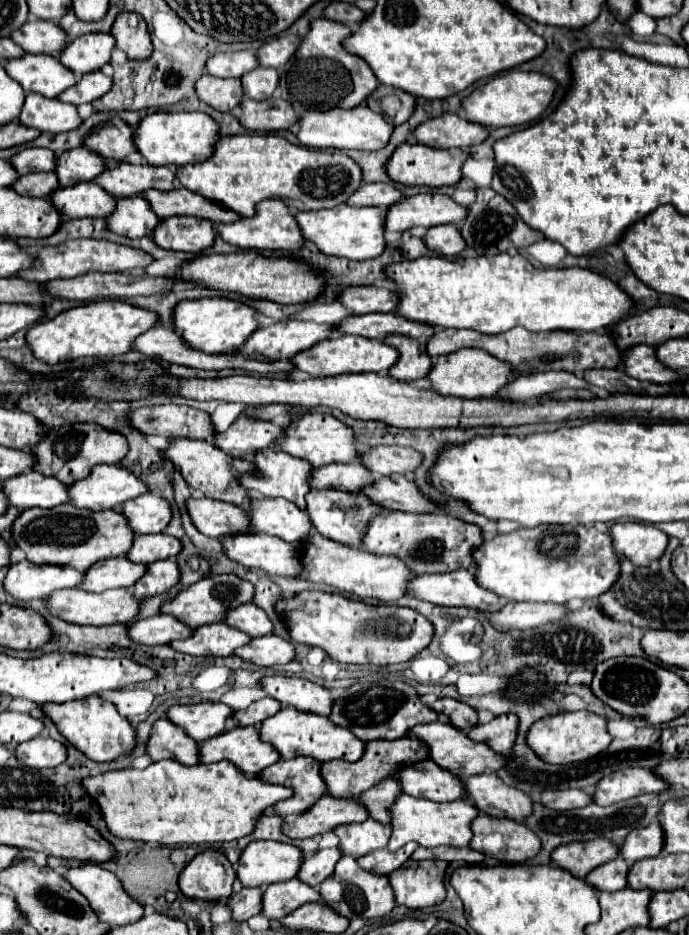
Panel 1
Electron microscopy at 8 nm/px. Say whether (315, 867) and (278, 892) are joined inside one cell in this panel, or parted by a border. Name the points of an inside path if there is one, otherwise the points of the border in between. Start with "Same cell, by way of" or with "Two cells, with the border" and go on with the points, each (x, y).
Two cells, with the border (297, 876), (301, 881), (303, 881), (304, 884), (318, 888)

